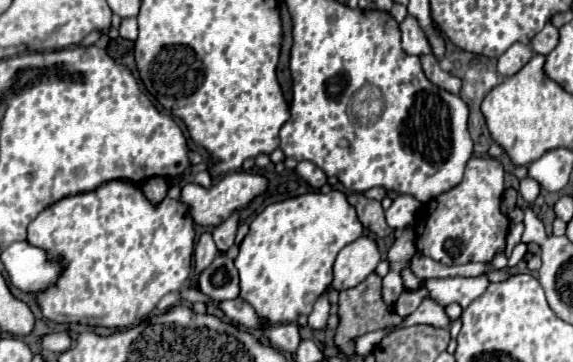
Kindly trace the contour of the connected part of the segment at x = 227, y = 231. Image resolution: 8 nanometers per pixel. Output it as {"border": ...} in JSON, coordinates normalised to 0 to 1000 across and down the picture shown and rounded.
{"border":[[[410,583],[410,588],[403,588],[403,599],[396,610],[389,610],[386,622],[379,622],[372,633],[372,660],[375,660],[382,693],[393,693],[393,688],[400,688],[407,677],[414,622],[417,622],[417,588]]]}

